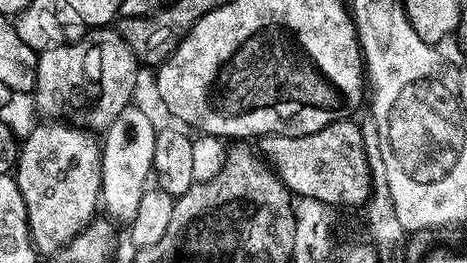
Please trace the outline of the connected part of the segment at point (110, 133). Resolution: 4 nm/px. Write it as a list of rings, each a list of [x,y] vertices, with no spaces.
[[[137,104],[127,105],[105,130],[105,138],[103,137],[101,144],[103,152],[100,195],[102,207],[109,212],[107,214],[112,221],[129,224],[136,216],[137,207],[153,172],[156,133],[156,126],[153,126],[148,114],[137,107]]]

